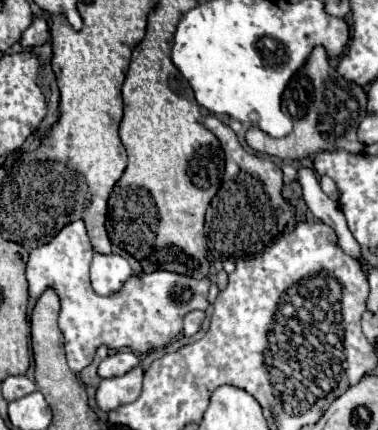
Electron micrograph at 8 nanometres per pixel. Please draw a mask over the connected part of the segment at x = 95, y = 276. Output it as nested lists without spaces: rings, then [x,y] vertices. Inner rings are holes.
[[[94,253],[90,263],[92,287],[100,295],[110,295],[122,287],[122,283],[132,275],[128,261],[116,253]]]

